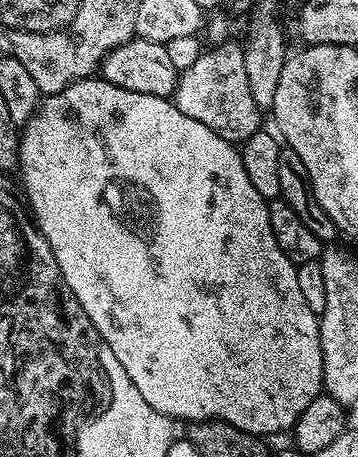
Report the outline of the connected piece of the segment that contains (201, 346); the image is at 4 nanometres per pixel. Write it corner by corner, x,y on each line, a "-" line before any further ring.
101,76
80,78
61,92
46,95
35,114
22,127
19,140
17,170
19,174
23,173
29,209
42,219
43,229
47,232
45,240
49,240
53,256
61,268
61,276
81,308
85,308
89,320
93,320
102,345
113,348
113,356
117,356
121,368
129,372
129,380
137,384
137,392
141,392
157,412
172,420
184,418
187,424
212,420
228,422
238,430
256,436
290,431
301,412
313,404
317,395
324,393
319,318
309,304
305,304
305,296
301,296
296,263
281,252
273,236
267,211
268,199
262,198
249,181
242,153
213,132
213,128
205,128
201,120
185,116
170,97
162,98
161,95
159,92
129,92
129,88
117,88
117,84
109,84
109,80

